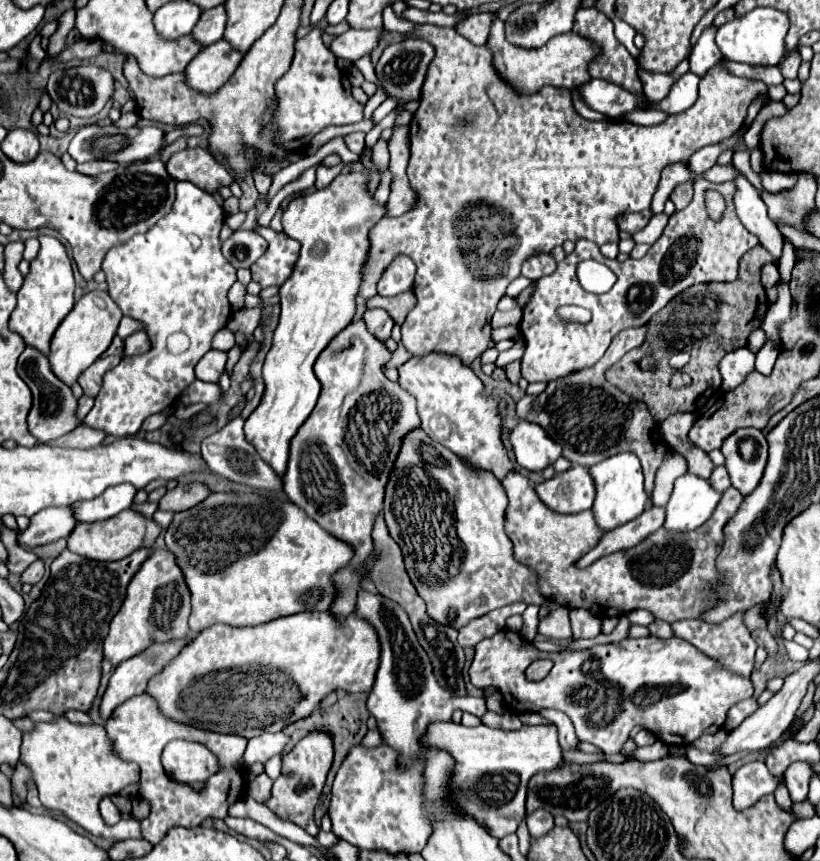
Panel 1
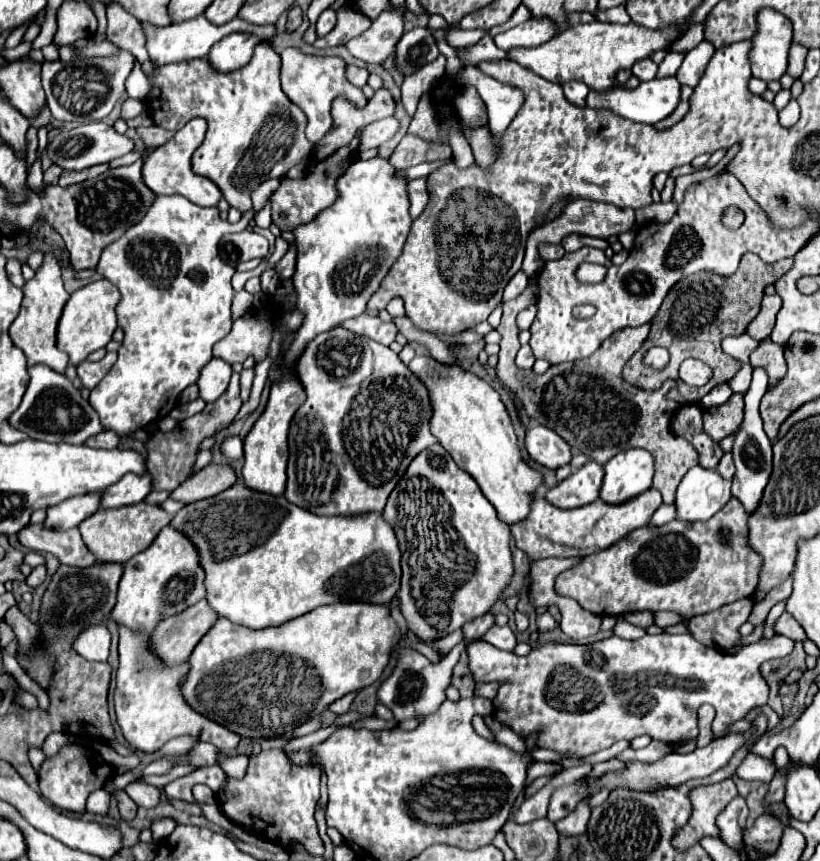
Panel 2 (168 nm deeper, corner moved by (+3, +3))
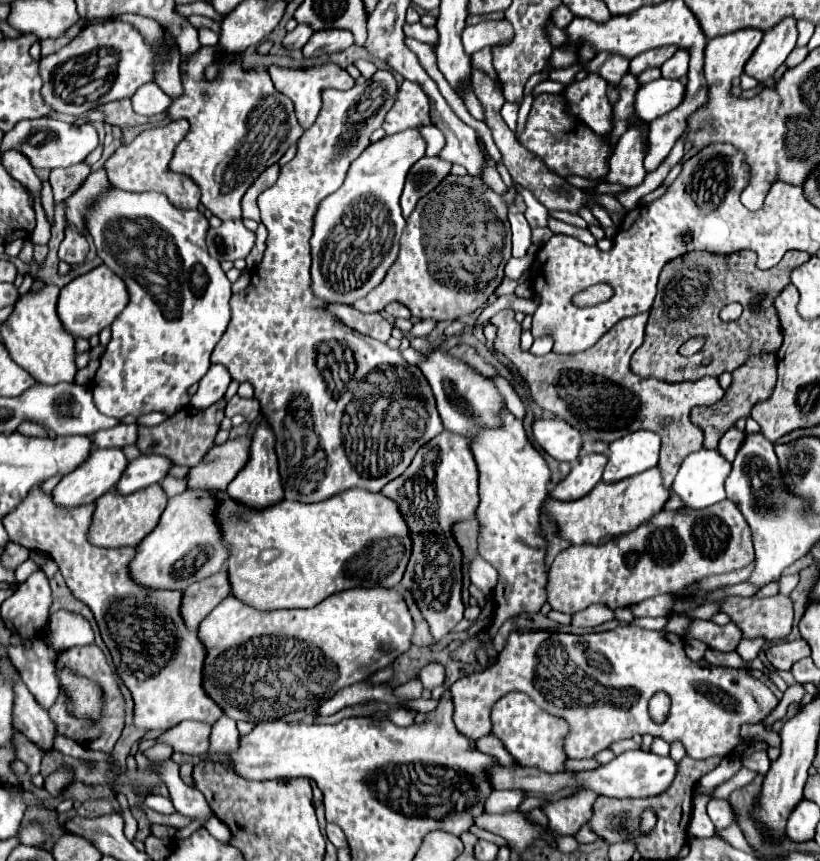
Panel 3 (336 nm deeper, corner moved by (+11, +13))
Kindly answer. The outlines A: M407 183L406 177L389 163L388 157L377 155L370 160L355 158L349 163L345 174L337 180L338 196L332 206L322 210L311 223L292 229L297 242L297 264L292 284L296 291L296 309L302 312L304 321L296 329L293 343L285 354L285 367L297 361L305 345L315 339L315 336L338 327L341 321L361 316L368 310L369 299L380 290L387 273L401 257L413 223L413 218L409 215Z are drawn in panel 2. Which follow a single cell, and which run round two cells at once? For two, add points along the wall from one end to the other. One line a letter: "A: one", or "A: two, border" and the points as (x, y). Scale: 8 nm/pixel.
A: one

